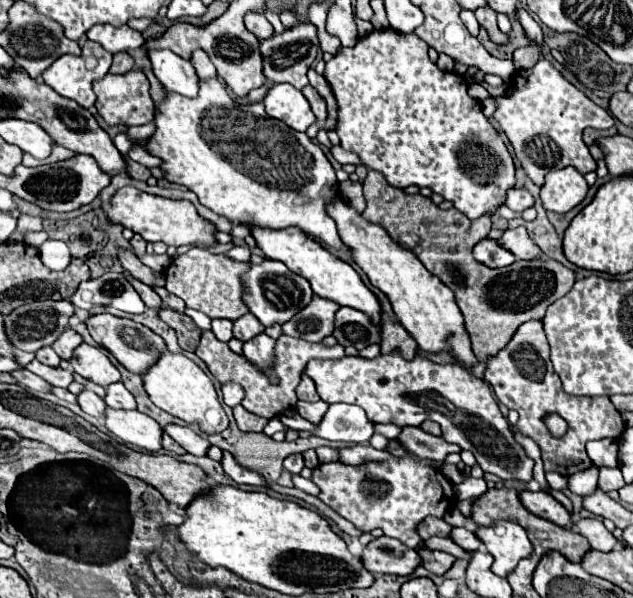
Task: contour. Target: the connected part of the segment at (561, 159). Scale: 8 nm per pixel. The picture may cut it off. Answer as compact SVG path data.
M541 58L533 68L515 70L511 76L511 94L497 96L495 102L497 110L493 118L507 134L523 170L537 186L543 184L549 170L565 166L573 166L581 174L595 170L597 164L591 158L581 132L587 126L611 128L615 124L613 116L605 108L597 106L585 92L565 80L565 76L545 58Z

